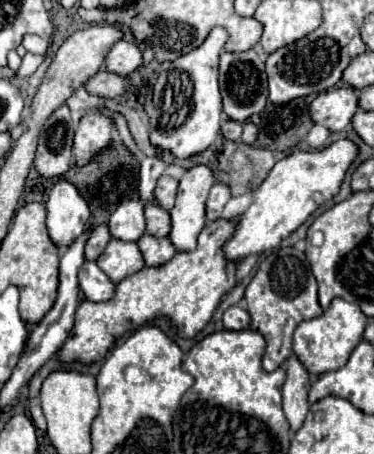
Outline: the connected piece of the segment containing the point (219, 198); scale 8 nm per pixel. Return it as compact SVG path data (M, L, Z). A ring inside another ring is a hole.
M216 183L210 189L210 197L206 201L206 217L208 217L208 221L216 221L222 215L222 209L228 203L230 197L232 197L230 187L224 185L224 183Z

